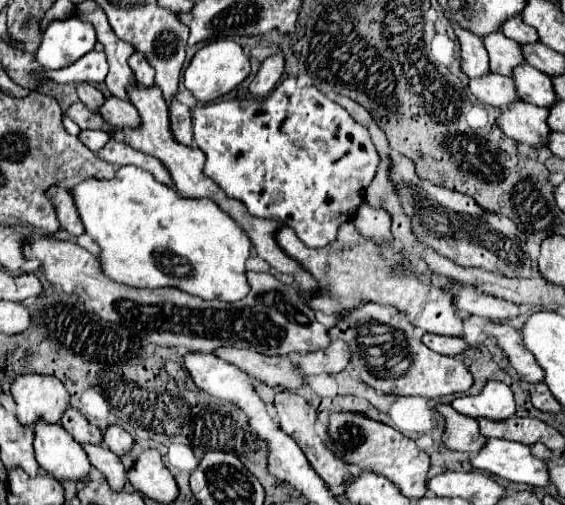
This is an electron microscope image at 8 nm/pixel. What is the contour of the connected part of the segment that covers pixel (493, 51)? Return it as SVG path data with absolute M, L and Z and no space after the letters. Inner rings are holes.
M502 32L488 34L484 38L484 46L490 56L490 70L492 72L512 76L512 68L524 62L522 52L520 52L520 44L506 38Z

